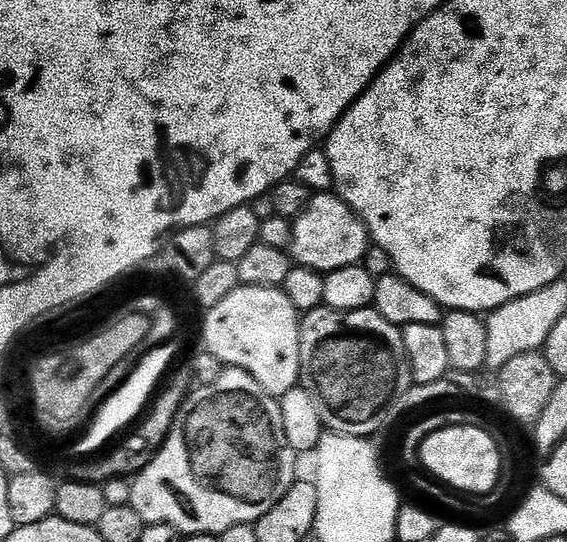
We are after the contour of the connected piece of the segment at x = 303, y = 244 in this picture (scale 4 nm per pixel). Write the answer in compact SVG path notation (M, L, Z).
M332 192L314 196L308 207L292 222L293 238L291 240L291 257L300 268L313 269L322 275L331 271L339 271L339 267L360 265L365 252L369 250L371 238L361 218L354 213L346 201Z

